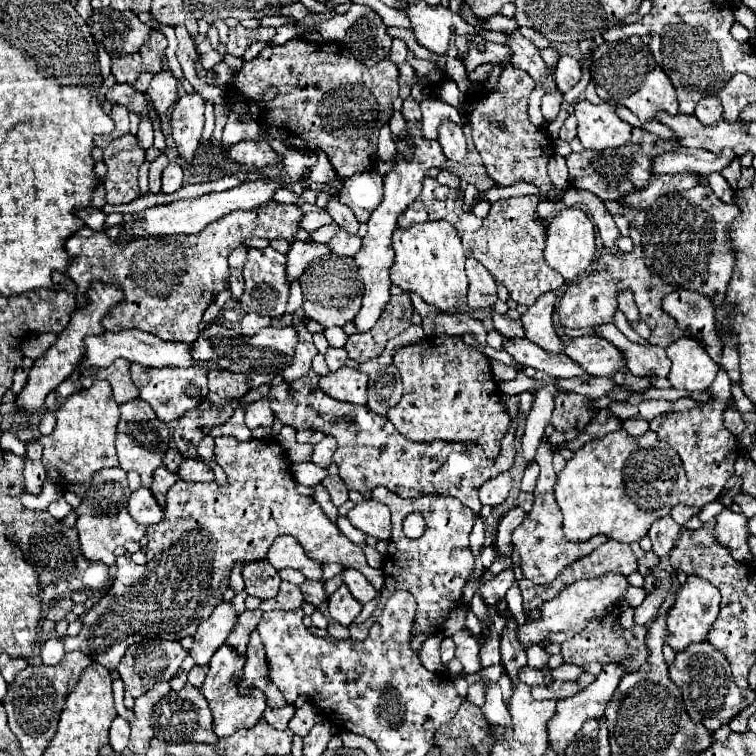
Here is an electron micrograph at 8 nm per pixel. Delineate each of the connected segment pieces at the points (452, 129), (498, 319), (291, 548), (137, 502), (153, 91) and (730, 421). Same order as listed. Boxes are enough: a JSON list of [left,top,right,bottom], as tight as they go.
[[438,120,468,162],[492,312,522,336],[268,536,324,580],[128,488,162,526],[146,70,176,116],[724,405,746,435]]

